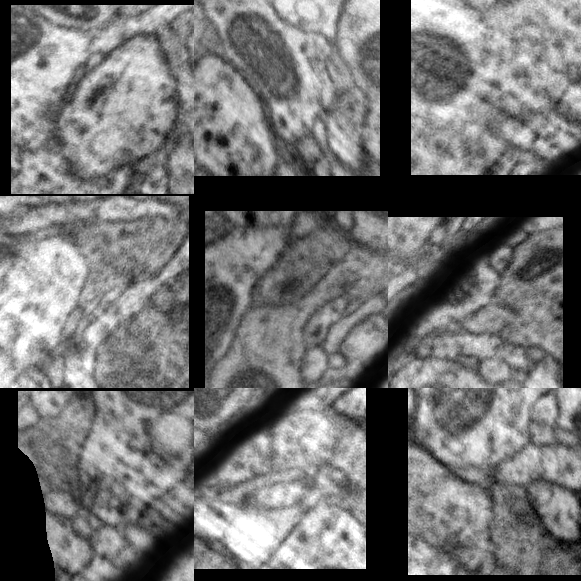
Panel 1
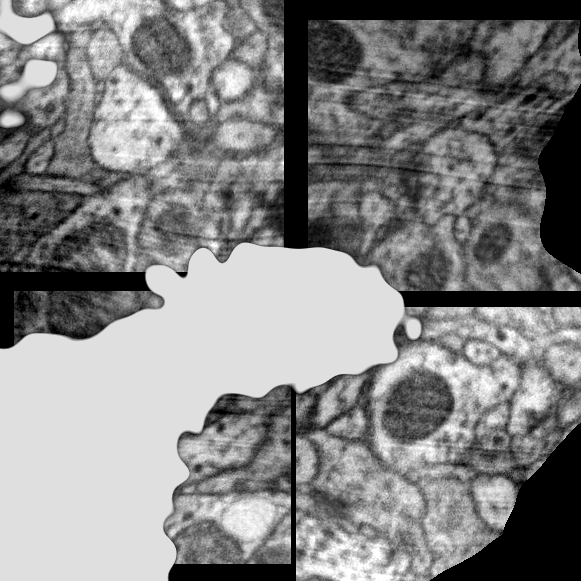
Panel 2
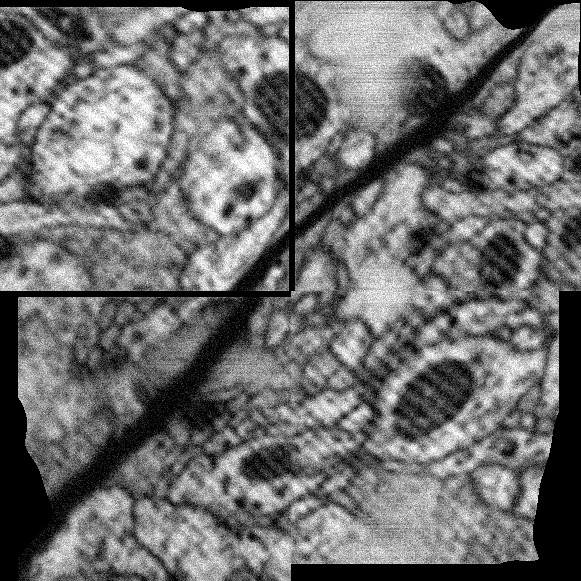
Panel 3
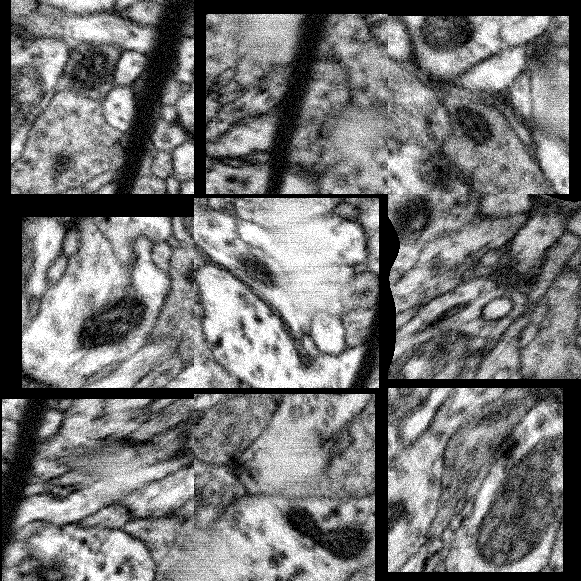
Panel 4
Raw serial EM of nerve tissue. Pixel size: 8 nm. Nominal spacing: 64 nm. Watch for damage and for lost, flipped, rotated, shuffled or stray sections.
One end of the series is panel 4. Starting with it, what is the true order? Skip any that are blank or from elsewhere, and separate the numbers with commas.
4, 2, 1, 3

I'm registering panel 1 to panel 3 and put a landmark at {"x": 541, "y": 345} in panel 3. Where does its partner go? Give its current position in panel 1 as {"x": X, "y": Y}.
{"x": 514, "y": 378}

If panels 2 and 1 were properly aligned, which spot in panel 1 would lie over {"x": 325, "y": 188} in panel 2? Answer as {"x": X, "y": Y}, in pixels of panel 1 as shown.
{"x": 396, "y": 263}

